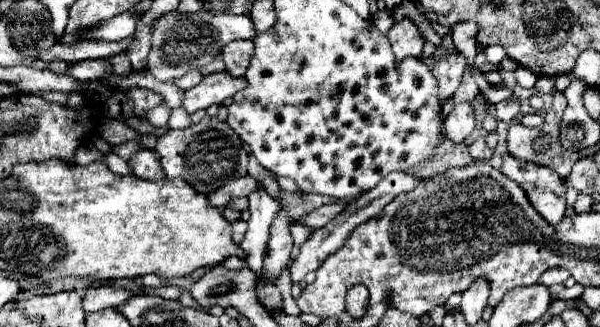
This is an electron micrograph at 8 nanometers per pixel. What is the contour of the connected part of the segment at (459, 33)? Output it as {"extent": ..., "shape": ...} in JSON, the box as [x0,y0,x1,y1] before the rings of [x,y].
{"extent":[451,22,489,90],"shape":[[[471,22],[455,24],[451,36],[453,36],[455,50],[459,50],[459,52],[463,52],[463,54],[467,56],[467,64],[469,64],[469,68],[471,68],[475,80],[477,80],[479,86],[485,90],[489,84],[481,80],[481,72],[479,72],[479,68],[473,66],[473,60],[475,60],[475,56],[477,56],[477,40],[475,40],[475,36],[477,36],[477,26],[471,24]]]}

